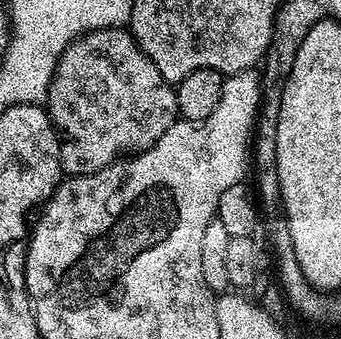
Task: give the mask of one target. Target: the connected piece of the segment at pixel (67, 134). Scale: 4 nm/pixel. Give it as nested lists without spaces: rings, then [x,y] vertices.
[[[116,26],[91,30],[70,42],[57,60],[43,105],[49,111],[58,135],[64,139],[61,169],[69,176],[109,170],[112,162],[124,154],[136,156],[150,150],[159,136],[163,136],[163,132],[167,132],[179,118],[176,89],[165,81],[159,68],[155,68],[153,61],[141,51],[141,45],[132,33]]]

